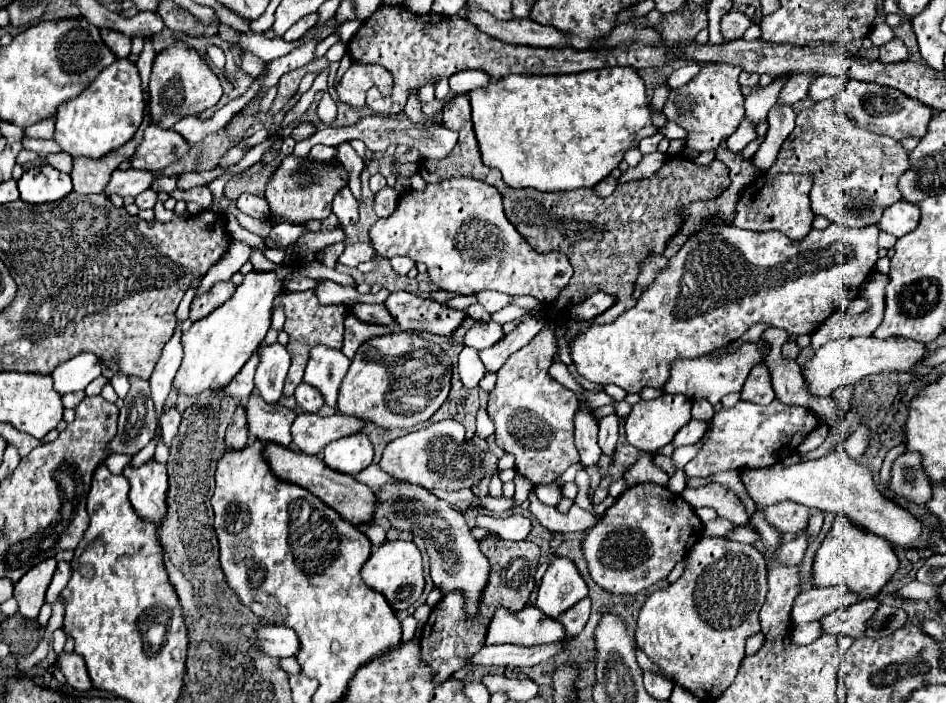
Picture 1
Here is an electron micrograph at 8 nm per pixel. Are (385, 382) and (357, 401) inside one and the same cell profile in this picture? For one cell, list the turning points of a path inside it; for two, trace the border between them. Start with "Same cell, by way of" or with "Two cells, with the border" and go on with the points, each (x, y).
Same cell, by way of (359, 402)

